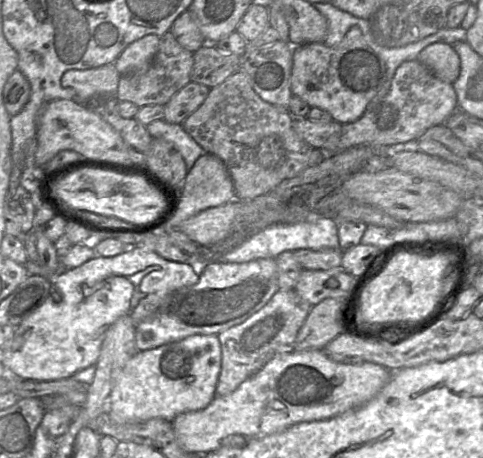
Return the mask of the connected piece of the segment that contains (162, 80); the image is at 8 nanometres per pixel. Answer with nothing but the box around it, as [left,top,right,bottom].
[116,31,193,107]

